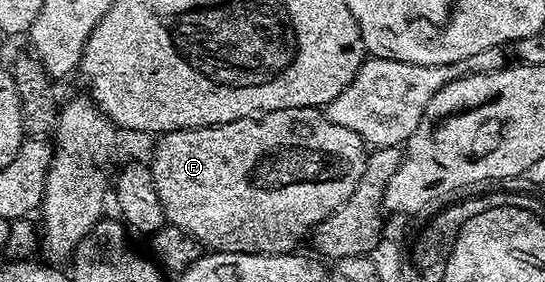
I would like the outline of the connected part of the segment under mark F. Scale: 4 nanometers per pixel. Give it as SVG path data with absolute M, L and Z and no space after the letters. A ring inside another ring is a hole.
M303 106L302 108L282 108L274 112L266 112L265 114L257 114L254 118L243 118L242 120L234 120L226 124L218 124L217 126L196 126L193 130L172 130L168 134L159 135L155 139L156 151L150 157L150 165L152 167L152 175L154 176L154 188L158 188L158 200L162 200L162 208L164 216L169 226L177 226L182 228L190 236L194 236L200 241L201 247L207 248L212 252L234 252L235 254L286 254L297 249L296 246L300 241L307 239L312 233L312 229L322 220L326 220L326 216L330 216L341 206L350 196L350 192L354 192L354 188L358 184L358 180L364 171L364 165L368 163L369 151L366 144L358 136L358 132L350 132L350 128L342 128L342 124L334 124L328 119L327 113L323 109L314 106Z

